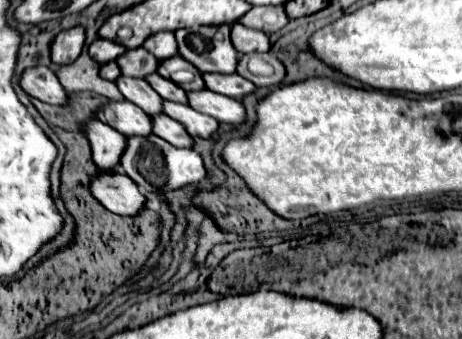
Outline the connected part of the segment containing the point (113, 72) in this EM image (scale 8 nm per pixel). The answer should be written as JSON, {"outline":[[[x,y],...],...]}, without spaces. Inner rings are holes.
{"outline":[[[108,62],[108,64],[102,64],[102,66],[100,66],[100,76],[106,78],[106,80],[112,80],[112,82],[114,82],[120,74],[122,74],[122,72],[120,72],[120,68],[118,68],[116,62]]]}

